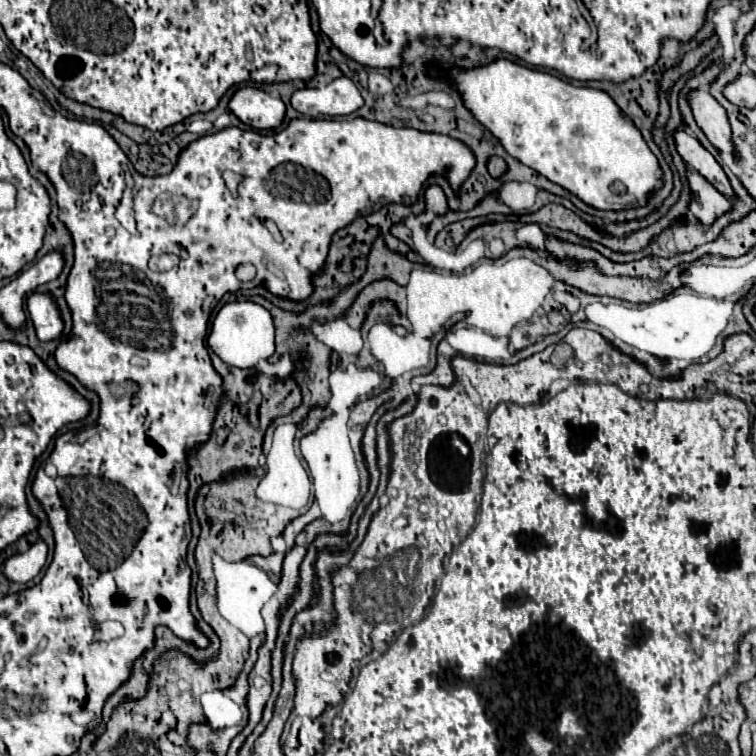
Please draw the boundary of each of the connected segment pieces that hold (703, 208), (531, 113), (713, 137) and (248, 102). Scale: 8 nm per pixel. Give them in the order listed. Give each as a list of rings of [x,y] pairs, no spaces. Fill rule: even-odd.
[[[687,169],[687,177],[693,191],[691,215],[697,221],[709,227],[715,223],[717,217],[731,211],[731,201],[717,189],[713,189],[713,185],[709,185],[709,181],[705,181],[705,177],[701,177],[695,169]]]
[[[497,59],[485,67],[471,71],[451,71],[453,85],[459,89],[465,107],[483,123],[507,149],[509,155],[519,159],[523,165],[539,171],[549,181],[565,187],[569,193],[577,195],[589,207],[601,211],[623,211],[631,207],[645,205],[647,197],[663,187],[663,171],[657,157],[645,143],[641,131],[633,125],[629,117],[617,107],[617,103],[603,91],[591,87],[575,87],[567,81],[527,69],[509,59]],[[615,183],[625,187],[625,193],[615,193]]]
[[[703,89],[689,93],[689,103],[693,107],[693,115],[697,125],[703,129],[707,139],[723,153],[735,155],[733,135],[729,129],[729,117],[725,109],[715,101],[715,97]]]
[[[243,87],[231,97],[229,111],[253,129],[277,129],[285,117],[285,103],[257,87]]]

